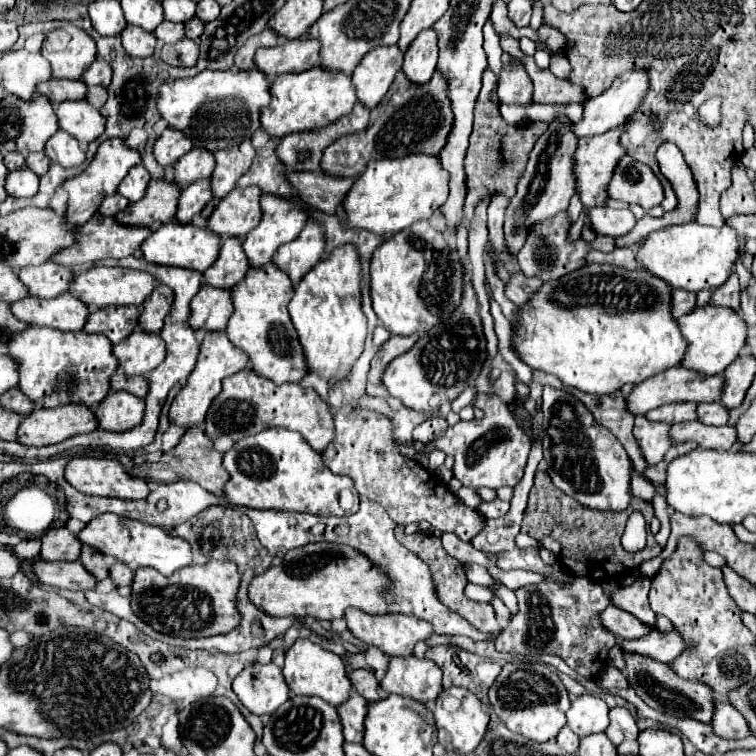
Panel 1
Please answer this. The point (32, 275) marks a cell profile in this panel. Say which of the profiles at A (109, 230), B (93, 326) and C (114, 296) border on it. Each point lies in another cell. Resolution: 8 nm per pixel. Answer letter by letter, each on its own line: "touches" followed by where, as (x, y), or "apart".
A: touches (60, 264)
B: apart
C: touches (70, 283)

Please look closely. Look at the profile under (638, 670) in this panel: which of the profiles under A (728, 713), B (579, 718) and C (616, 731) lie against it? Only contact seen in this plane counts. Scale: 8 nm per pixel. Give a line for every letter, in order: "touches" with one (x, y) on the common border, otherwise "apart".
A: touches (713, 711)
B: apart
C: apart

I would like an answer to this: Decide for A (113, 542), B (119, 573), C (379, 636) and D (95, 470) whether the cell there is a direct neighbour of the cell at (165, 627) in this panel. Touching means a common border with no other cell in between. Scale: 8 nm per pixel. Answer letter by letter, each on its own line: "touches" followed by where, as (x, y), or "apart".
A: touches (161, 572)
B: touches (132, 578)
C: apart
D: apart

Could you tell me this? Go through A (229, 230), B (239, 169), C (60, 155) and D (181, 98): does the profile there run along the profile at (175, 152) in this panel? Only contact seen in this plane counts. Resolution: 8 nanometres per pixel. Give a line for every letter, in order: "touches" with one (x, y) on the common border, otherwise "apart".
A: apart
B: apart
C: apart
D: touches (182, 134)

